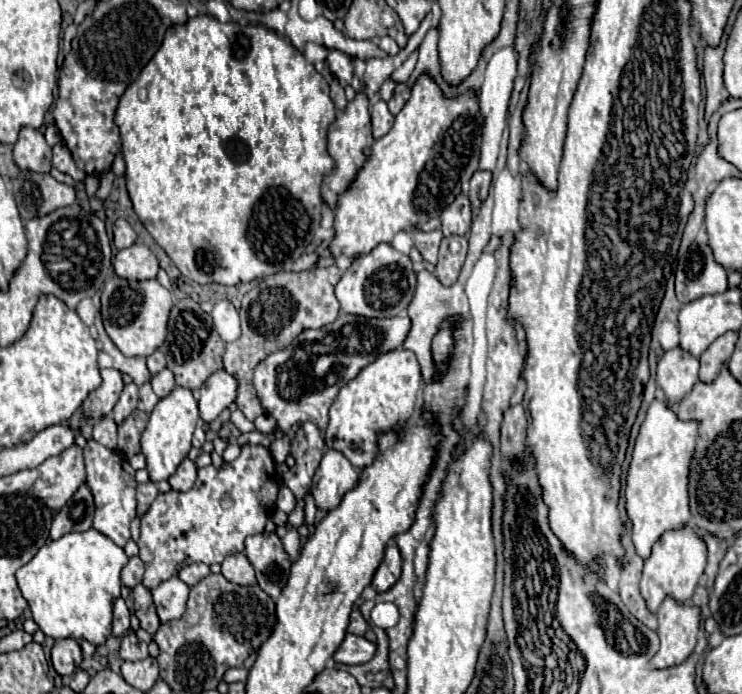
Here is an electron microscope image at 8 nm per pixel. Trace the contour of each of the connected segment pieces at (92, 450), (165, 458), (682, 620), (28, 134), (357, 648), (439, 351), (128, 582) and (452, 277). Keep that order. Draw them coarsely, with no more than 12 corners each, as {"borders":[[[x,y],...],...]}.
{"borders":[[[96,440],[84,448],[94,528],[126,546],[134,468]],[[176,386],[150,412],[142,452],[152,482],[192,448],[200,418],[190,388]],[[666,598],[652,668],[682,664],[696,646],[700,610]],[[22,128],[14,162],[22,170],[50,172],[52,148],[36,128]],[[346,634],[334,654],[340,664],[364,664],[376,644],[362,636]],[[450,328],[434,336],[434,360],[446,364],[454,350],[454,332]],[[132,556],[122,568],[122,584],[134,588],[142,582],[144,564]],[[464,236],[442,240],[436,276],[444,286],[456,282],[466,260]]]}

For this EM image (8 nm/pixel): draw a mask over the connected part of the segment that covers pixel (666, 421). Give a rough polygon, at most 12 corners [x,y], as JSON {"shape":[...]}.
{"shape":[[650,404],[626,476],[642,560],[690,524],[698,422]]}

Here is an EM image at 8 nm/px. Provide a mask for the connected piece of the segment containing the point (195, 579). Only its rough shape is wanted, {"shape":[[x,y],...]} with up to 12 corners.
{"shape":[[202,562],[188,564],[180,570],[180,580],[196,586],[210,568]]}

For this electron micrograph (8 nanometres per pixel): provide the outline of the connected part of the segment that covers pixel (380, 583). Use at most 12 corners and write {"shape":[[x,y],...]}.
{"shape":[[390,544],[384,552],[372,588],[386,592],[398,580],[402,556]]}

